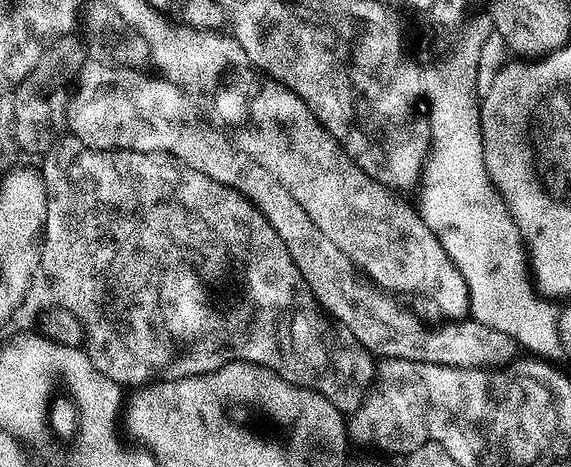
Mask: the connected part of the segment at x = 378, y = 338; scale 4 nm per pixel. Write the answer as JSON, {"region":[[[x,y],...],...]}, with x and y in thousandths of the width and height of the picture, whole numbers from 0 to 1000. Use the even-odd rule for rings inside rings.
{"region":[[[154,131],[137,158],[133,184],[128,188],[123,223],[116,236],[116,268],[121,287],[135,298],[144,315],[159,315],[163,323],[243,323],[266,328],[282,323],[299,332],[329,362],[343,362],[343,370],[357,370],[357,379],[371,379],[385,396],[417,409],[438,437],[450,448],[469,473],[469,482],[487,501],[497,520],[518,576],[532,593],[536,612],[550,632],[557,655],[592,694],[594,700],[609,704],[616,722],[639,752],[673,769],[713,769],[737,777],[769,777],[786,786],[842,786],[856,790],[874,786],[893,773],[902,762],[904,737],[897,722],[876,713],[876,704],[855,704],[855,696],[841,696],[832,683],[811,679],[793,687],[774,687],[755,696],[736,681],[716,657],[702,657],[699,645],[685,625],[669,621],[648,597],[636,593],[627,574],[546,482],[539,456],[518,439],[518,430],[462,353],[448,353],[441,336],[434,336],[420,319],[413,319],[396,300],[394,289],[349,242],[343,225],[315,186],[301,182],[292,169],[256,161],[254,150],[233,152],[215,143],[198,143],[180,135]]]}

